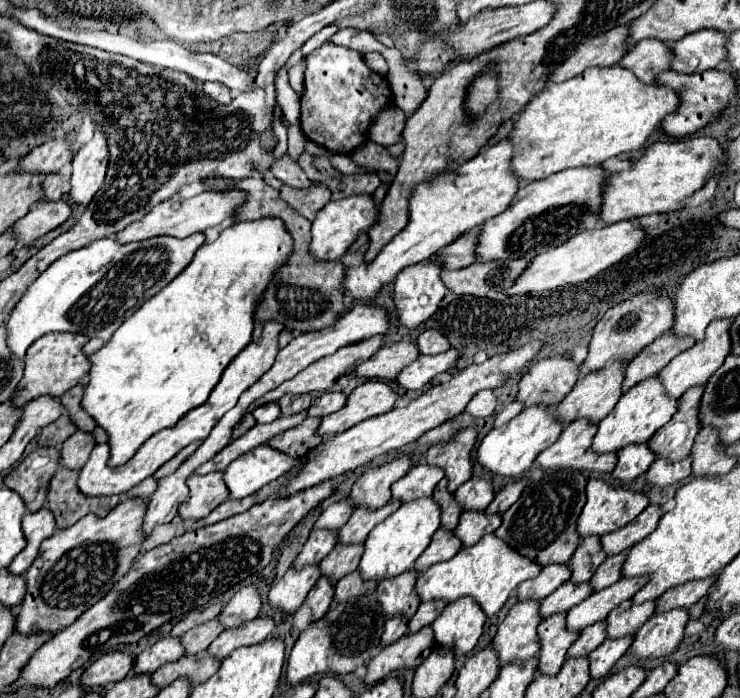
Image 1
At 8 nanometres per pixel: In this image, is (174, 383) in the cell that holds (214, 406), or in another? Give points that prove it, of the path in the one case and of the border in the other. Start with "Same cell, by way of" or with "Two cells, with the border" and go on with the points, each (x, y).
Two cells, with the border (171, 427), (174, 427), (185, 415), (188, 415), (189, 411), (200, 407), (207, 401), (217, 383), (220, 383), (222, 374), (224, 374), (227, 368)

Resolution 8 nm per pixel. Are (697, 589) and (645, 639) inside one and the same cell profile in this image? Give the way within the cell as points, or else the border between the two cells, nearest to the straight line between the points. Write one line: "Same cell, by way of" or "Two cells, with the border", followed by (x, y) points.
Two cells, with the border (656, 613), (671, 611), (671, 609), (689, 608)

